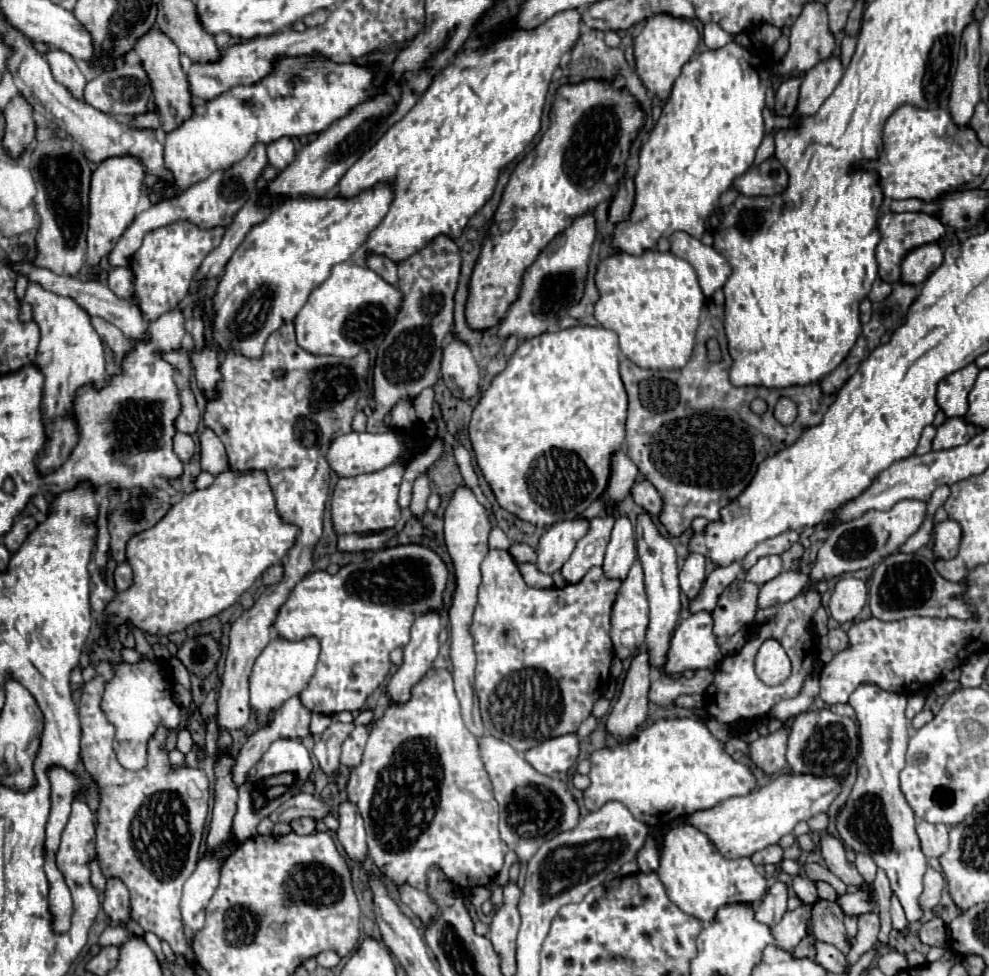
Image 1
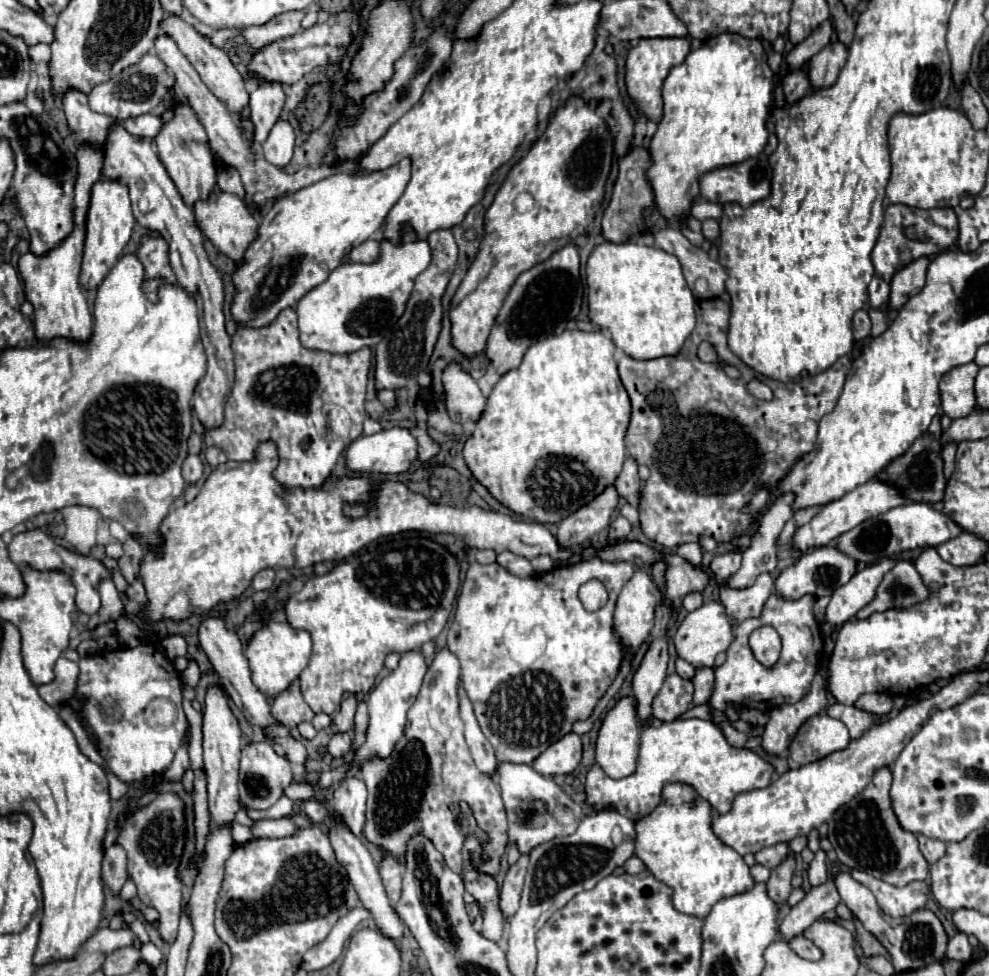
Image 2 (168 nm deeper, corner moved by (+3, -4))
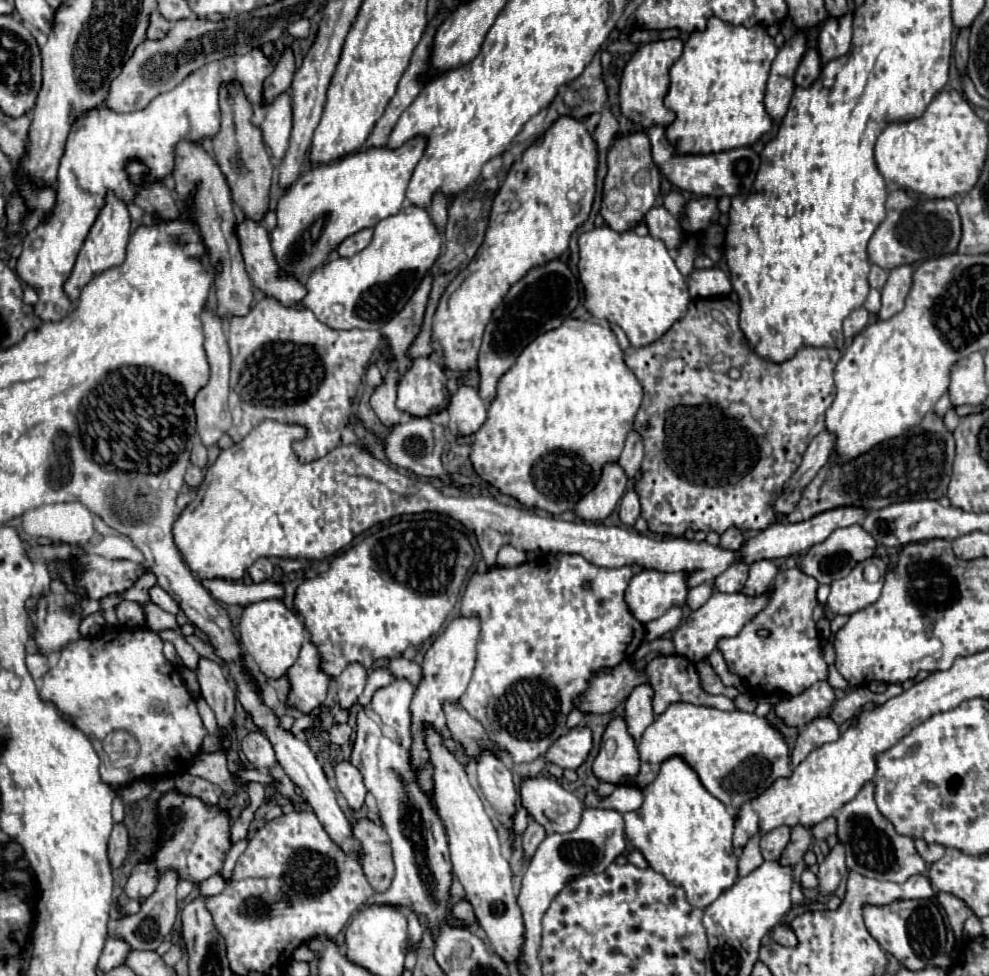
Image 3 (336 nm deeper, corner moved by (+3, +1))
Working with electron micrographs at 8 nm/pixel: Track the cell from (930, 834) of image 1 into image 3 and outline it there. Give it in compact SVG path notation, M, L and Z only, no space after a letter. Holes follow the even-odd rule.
M917 839L915 841L915 847L919 851L919 855L931 865L935 863L937 859L941 859L945 855L945 847L943 845L937 845L937 843L925 843L923 839Z

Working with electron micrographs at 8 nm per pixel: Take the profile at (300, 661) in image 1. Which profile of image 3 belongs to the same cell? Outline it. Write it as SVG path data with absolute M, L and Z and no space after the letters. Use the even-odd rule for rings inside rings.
M265 599L245 607L239 623L239 641L249 657L257 663L259 671L269 679L279 679L299 657L301 645L305 641L305 629L301 619L289 611L281 599Z

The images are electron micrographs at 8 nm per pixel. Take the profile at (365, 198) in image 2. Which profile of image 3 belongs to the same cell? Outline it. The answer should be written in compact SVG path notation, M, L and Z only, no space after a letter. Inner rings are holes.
M413 137L395 151L387 147L361 151L301 175L279 199L275 209L277 227L269 233L281 271L301 281L307 271L321 267L347 237L395 215L405 203L405 189L425 143L423 137Z

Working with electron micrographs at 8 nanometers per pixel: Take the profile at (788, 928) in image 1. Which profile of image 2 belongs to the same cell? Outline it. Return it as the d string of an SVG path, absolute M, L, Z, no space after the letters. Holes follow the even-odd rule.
M827 880L819 886L813 886L807 896L791 908L791 912L779 924L781 934L789 940L791 936L803 934L815 920L819 920L825 912L833 910L839 904L839 892L833 880Z

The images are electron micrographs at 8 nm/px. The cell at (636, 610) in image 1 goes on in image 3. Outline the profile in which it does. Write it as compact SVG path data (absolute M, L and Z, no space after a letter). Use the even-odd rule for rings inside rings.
M653 569L633 575L625 591L625 603L631 615L643 625L661 617L673 605L685 605L685 597L685 573L661 573Z

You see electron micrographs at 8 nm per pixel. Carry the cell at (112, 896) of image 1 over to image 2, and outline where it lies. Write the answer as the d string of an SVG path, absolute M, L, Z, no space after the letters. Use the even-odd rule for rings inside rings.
M113 844L105 850L103 858L103 882L113 892L119 892L127 880L127 854L123 846Z

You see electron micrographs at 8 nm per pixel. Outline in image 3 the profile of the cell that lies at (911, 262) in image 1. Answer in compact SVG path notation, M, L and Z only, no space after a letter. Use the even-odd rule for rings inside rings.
M901 265L891 269L889 279L885 287L881 289L881 311L879 319L889 319L891 315L899 313L905 305L905 297L911 289L913 283L913 267L911 265Z

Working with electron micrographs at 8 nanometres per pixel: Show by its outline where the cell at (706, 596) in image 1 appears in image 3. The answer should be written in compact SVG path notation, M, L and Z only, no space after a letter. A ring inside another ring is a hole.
M727 529L721 535L719 547L723 547L725 551L739 551L739 547L743 547L743 533L739 529Z

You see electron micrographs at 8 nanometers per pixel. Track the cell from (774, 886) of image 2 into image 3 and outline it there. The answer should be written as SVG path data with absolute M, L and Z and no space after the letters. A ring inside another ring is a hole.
M801 825L793 827L791 829L791 841L785 847L783 855L779 857L779 863L787 865L787 867L797 865L803 859L805 851L809 849L809 845L811 845L811 831L807 827L801 827Z

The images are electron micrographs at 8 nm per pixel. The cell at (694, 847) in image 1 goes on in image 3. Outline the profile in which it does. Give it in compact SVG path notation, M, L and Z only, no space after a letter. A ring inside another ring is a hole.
M679 757L663 761L657 779L643 789L643 795L641 819L639 809L623 813L629 843L643 853L653 871L681 887L693 907L705 909L739 877L739 859L733 853L733 817Z

